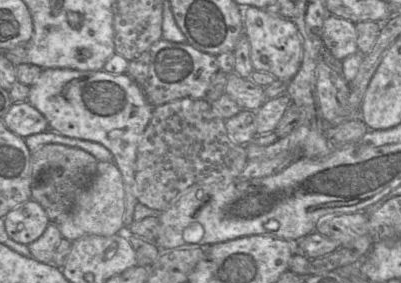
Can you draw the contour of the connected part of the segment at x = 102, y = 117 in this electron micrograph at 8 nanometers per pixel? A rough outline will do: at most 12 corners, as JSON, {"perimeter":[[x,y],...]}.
{"perimeter":[[46,68],[27,102],[49,130],[100,143],[139,203],[154,108],[126,73]]}

